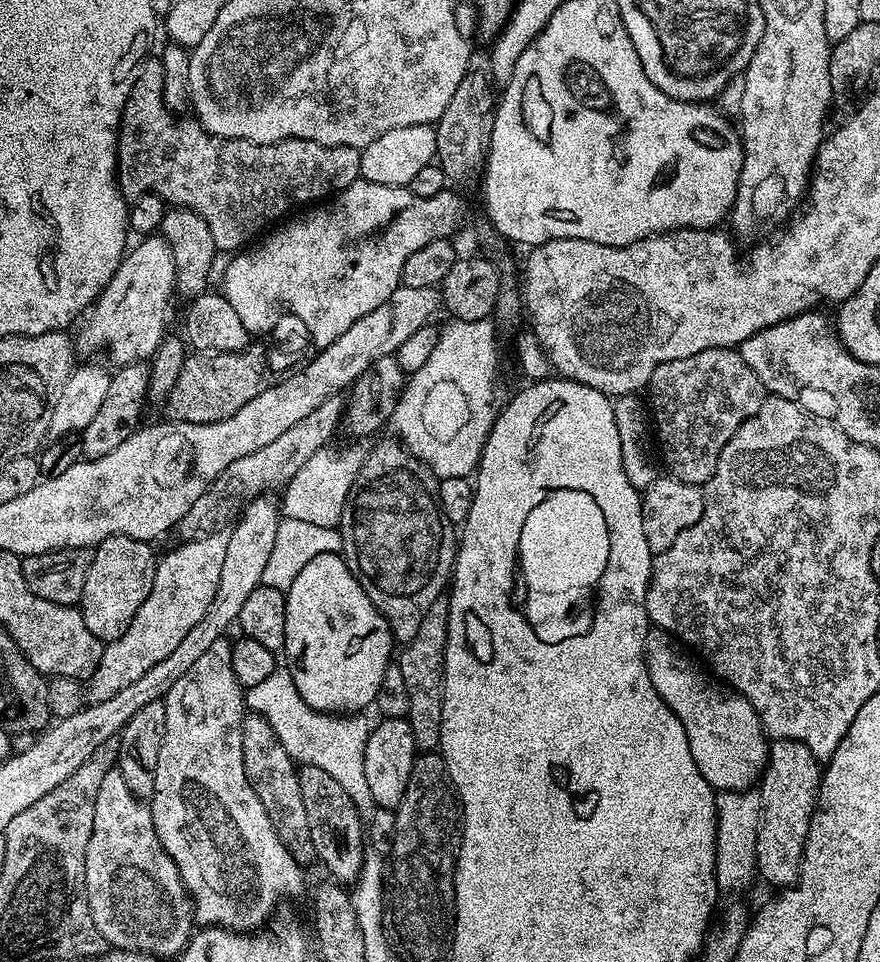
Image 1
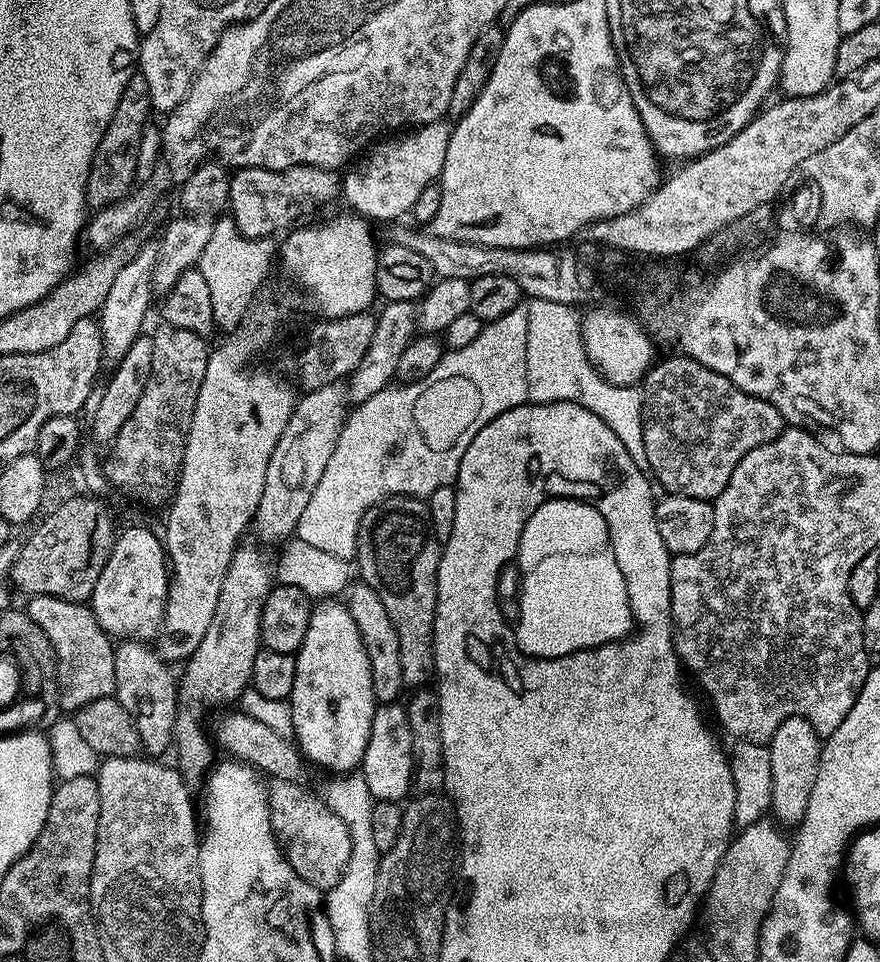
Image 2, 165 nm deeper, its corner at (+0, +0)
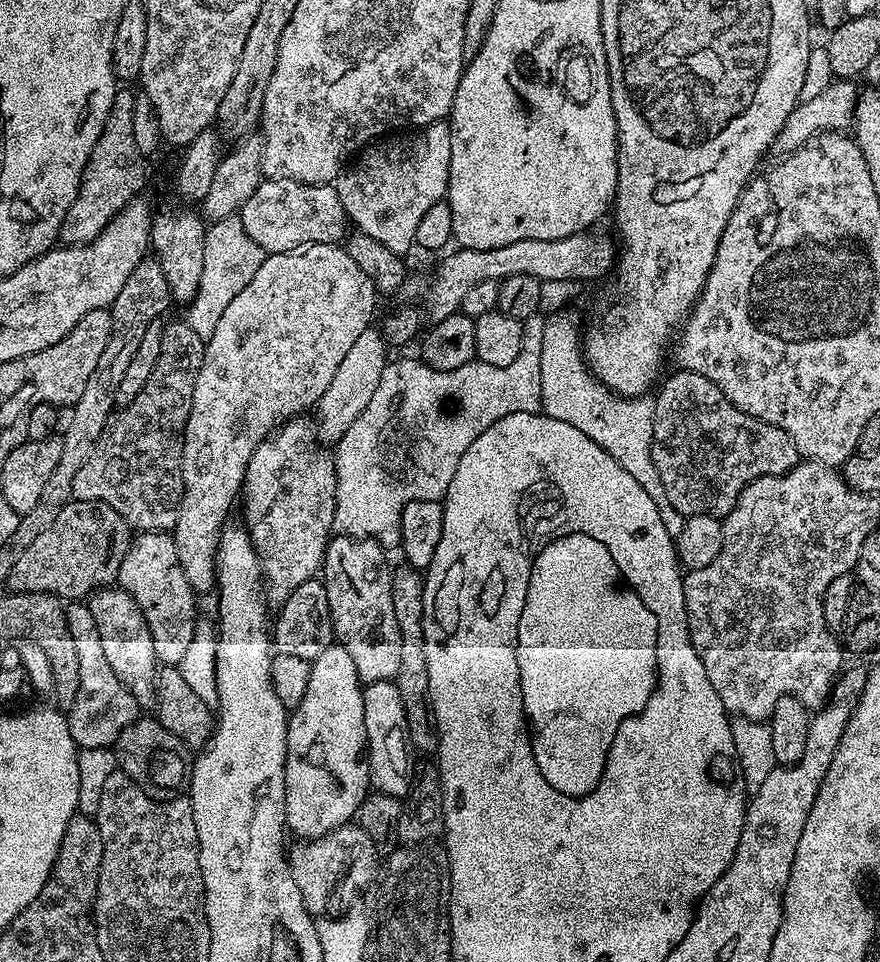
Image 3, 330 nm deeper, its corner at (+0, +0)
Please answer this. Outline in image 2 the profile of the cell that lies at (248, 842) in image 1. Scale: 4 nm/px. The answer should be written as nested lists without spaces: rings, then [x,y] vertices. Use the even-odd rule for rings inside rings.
[[[241,543],[232,553],[232,565],[228,567],[228,573],[222,582],[222,594],[218,594],[214,618],[210,618],[210,626],[206,629],[202,642],[198,642],[194,654],[188,657],[183,665],[184,676],[182,672],[178,680],[178,700],[182,707],[176,713],[174,748],[184,755],[184,764],[192,772],[203,773],[213,763],[213,745],[209,733],[207,736],[200,729],[200,711],[203,708],[219,709],[231,705],[228,704],[231,700],[232,703],[239,701],[244,689],[249,687],[254,658],[262,647],[262,606],[273,590],[274,572],[269,565],[268,568],[264,565],[264,556],[259,552],[261,549],[255,543],[252,544]]]

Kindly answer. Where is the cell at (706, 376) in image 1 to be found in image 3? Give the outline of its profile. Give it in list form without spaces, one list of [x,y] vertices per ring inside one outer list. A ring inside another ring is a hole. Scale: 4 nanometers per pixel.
[[[676,370],[673,376],[666,376],[663,377],[663,380],[665,379],[664,385],[662,385],[663,380],[659,385],[659,388],[661,387],[660,393],[655,393],[654,396],[656,413],[654,414],[652,457],[654,458],[654,466],[658,470],[658,478],[662,478],[662,487],[666,490],[666,498],[670,498],[670,506],[674,506],[674,510],[678,510],[678,514],[682,514],[686,518],[689,516],[723,518],[728,515],[730,510],[734,510],[734,506],[747,484],[754,482],[759,476],[782,476],[785,472],[790,471],[793,466],[800,463],[802,459],[800,452],[794,446],[794,438],[790,438],[790,434],[786,434],[786,430],[782,430],[777,424],[762,422],[758,418],[738,410],[738,406],[734,406],[734,402],[730,402],[730,398],[726,398],[726,394],[722,394],[722,390],[718,390],[718,386],[714,386],[714,382],[710,382],[710,378],[702,378],[702,374],[683,370]]]

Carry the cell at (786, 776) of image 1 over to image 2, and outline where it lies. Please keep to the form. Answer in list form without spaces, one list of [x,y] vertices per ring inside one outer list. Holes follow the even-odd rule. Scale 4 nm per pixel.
[[[791,716],[774,730],[766,745],[770,754],[770,782],[772,783],[771,815],[781,825],[798,826],[806,814],[806,802],[810,802],[810,790],[814,790],[814,778],[818,778],[822,738],[801,716]]]

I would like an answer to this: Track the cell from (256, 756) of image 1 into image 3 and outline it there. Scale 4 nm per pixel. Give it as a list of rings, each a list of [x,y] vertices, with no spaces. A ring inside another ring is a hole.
[[[349,822],[317,840],[296,842],[293,848],[291,845],[287,858],[309,912],[316,918],[331,918],[347,913],[360,891],[373,883],[378,872],[376,855],[376,844],[355,823]]]

